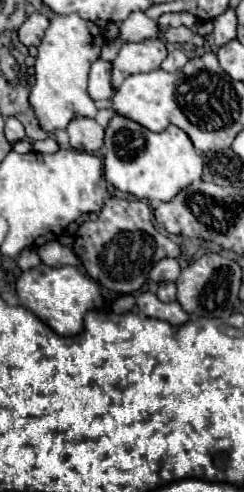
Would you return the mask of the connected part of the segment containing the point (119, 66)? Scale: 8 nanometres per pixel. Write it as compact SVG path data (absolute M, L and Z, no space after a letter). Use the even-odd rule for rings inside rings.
M158 38L142 42L124 42L118 56L112 60L112 88L116 90L122 80L136 72L152 72L160 68L166 58L166 46Z

